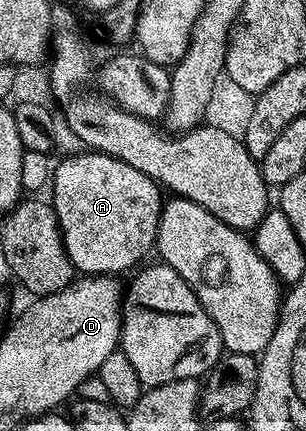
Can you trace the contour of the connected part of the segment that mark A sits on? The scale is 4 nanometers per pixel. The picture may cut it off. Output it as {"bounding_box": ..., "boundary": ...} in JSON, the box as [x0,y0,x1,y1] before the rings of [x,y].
{"bounding_box":[49,151,165,277],"boundary":[[[94,151],[82,152],[76,157],[65,158],[60,165],[56,164],[49,185],[49,201],[55,207],[65,251],[71,264],[83,275],[106,277],[120,275],[126,269],[134,270],[144,260],[142,257],[155,249],[157,227],[165,200],[164,190],[152,177],[137,171],[137,167],[129,167],[129,163],[120,157]]]}

